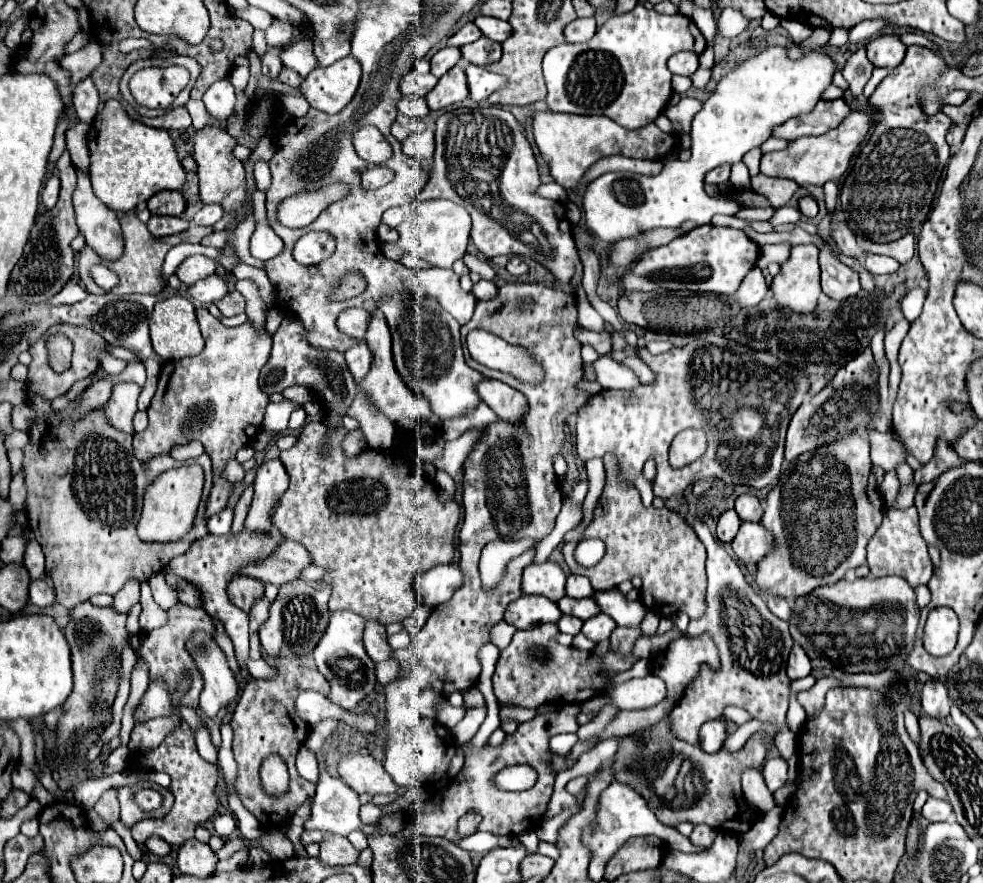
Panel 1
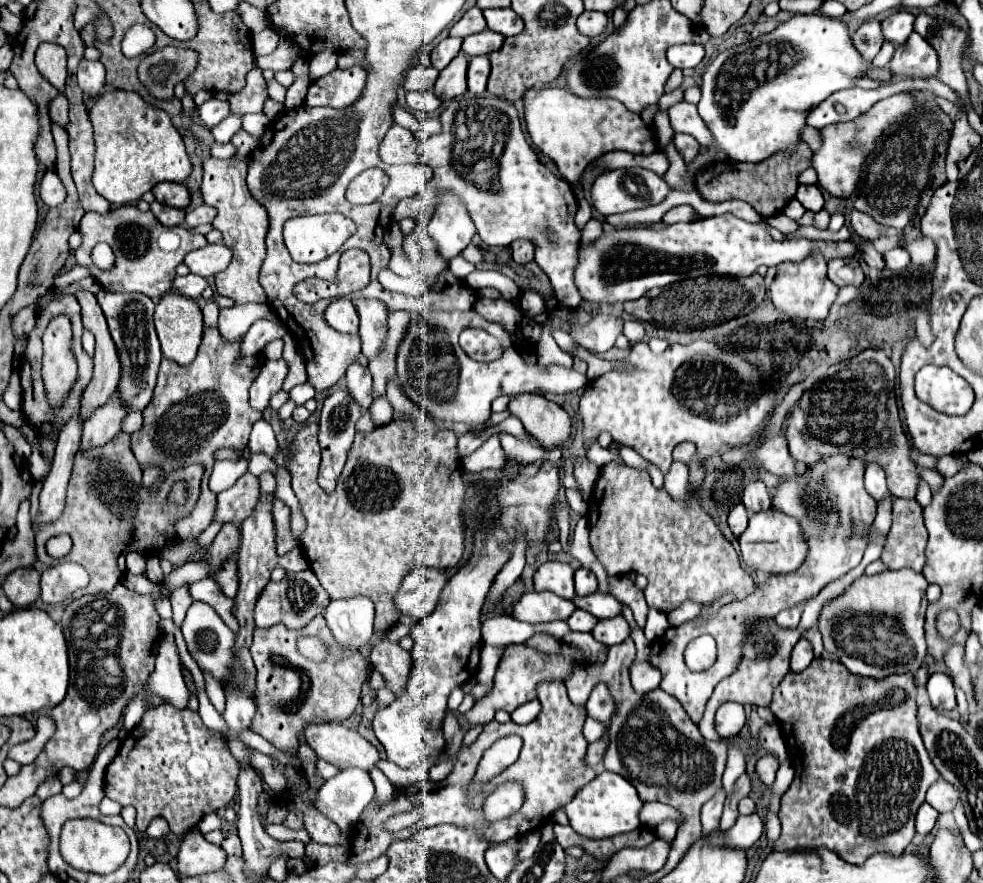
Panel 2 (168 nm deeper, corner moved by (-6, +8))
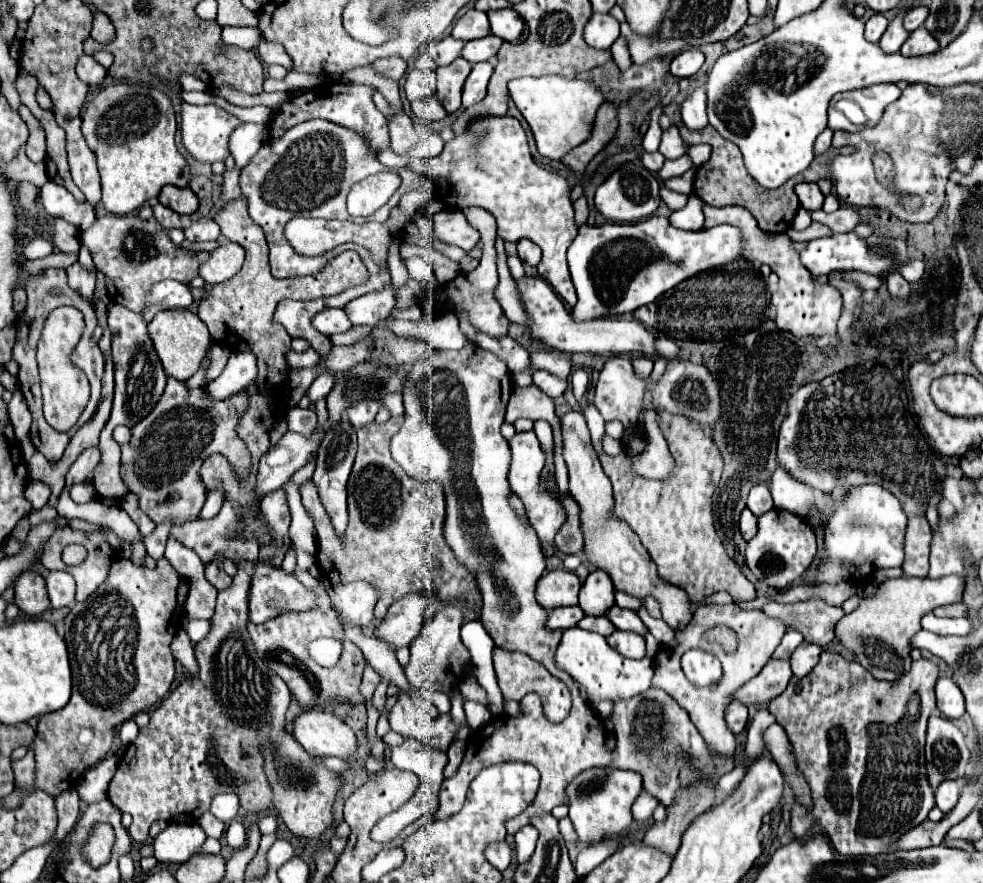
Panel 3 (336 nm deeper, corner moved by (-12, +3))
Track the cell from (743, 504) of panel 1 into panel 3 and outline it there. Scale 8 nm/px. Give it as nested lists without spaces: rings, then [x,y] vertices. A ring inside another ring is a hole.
[[[758,484],[750,490],[750,496],[748,496],[748,508],[752,510],[754,516],[762,516],[766,514],[768,510],[774,508],[772,504],[772,496],[770,496],[770,490],[766,484]]]

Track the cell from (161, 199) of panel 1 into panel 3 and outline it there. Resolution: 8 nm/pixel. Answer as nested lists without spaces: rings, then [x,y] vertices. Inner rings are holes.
[[[164,186],[158,200],[160,204],[172,208],[178,214],[194,214],[198,210],[198,198],[190,188]]]

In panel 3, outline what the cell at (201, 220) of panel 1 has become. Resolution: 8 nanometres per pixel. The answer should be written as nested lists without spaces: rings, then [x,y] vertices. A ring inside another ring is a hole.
[[[196,220],[192,222],[192,226],[184,230],[184,234],[190,242],[192,240],[218,240],[220,228],[216,226],[214,220]]]

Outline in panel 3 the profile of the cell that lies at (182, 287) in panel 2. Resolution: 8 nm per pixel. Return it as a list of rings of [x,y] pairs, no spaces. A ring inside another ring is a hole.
[[[162,280],[156,286],[152,286],[148,294],[148,304],[144,306],[144,318],[152,320],[158,310],[170,310],[170,308],[188,308],[194,302],[190,286],[174,280]]]

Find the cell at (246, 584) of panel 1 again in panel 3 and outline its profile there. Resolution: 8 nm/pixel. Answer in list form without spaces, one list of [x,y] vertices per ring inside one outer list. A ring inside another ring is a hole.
[[[218,556],[214,562],[206,564],[206,580],[212,586],[216,586],[218,590],[226,590],[226,586],[232,584],[232,578],[220,568],[220,560],[222,560],[222,556]]]

